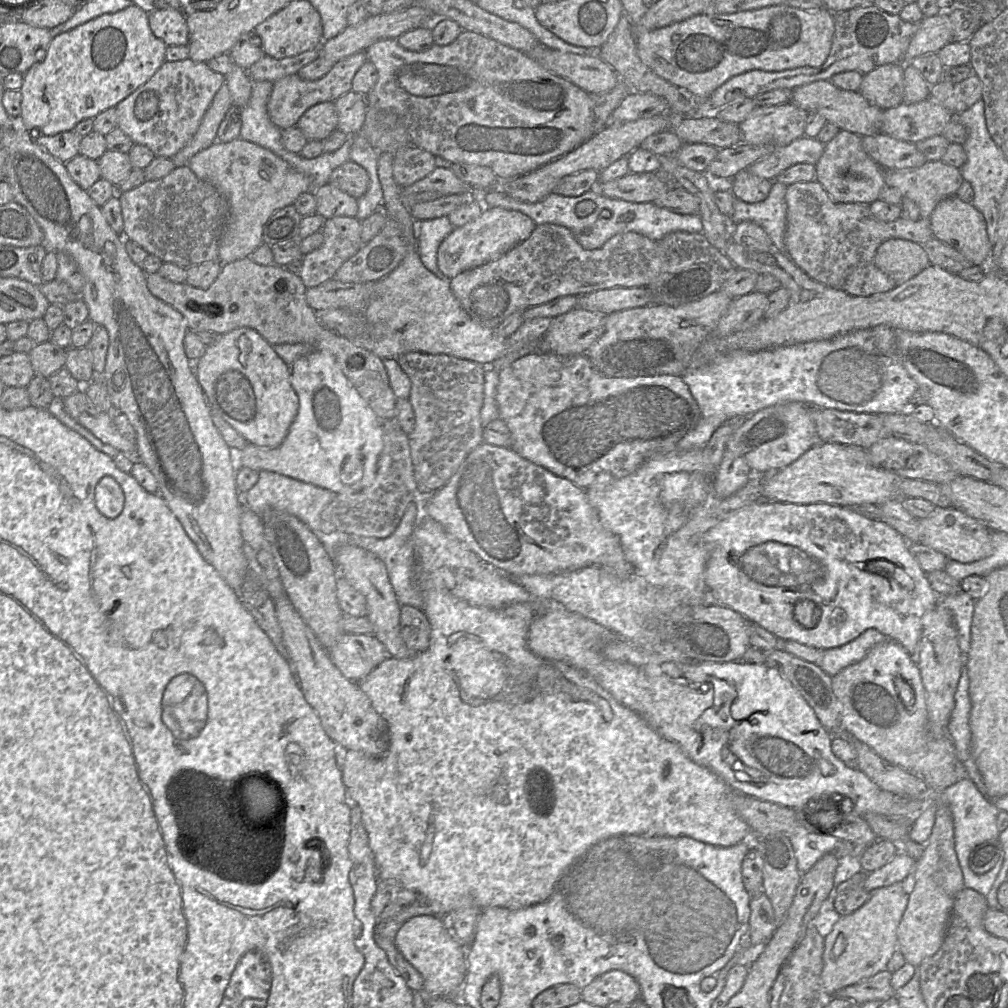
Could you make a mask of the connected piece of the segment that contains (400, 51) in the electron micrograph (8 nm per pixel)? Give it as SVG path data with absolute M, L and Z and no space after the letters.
M462 31L448 45L434 44L426 51L411 51L403 48L397 39L381 39L365 50L367 60L374 64L378 72L378 80L372 90L366 95L367 107L377 110L377 125L388 129L393 125L402 125L406 129L412 145L424 149L434 156L441 156L454 163L468 163L487 166L493 170L500 181L511 180L527 174L548 162L557 159L574 150L590 139L595 133L593 102L591 95L570 81L546 70L543 66L517 49L504 45L484 35Z

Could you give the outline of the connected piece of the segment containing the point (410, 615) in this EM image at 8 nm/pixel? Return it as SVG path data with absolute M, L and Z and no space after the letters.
M401 605L400 632L407 647L414 653L421 653L429 648L431 625L421 609Z

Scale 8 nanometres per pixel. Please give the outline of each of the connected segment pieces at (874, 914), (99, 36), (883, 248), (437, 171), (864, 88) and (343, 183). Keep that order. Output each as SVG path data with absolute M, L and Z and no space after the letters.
M901 882L875 889L869 899L856 911L840 916L832 930L824 938L823 969L821 987L826 999L833 997L842 988L859 983L886 969L886 965L897 949L897 929L907 907L909 895L905 893Z
M136 5L115 13L106 13L72 30L53 37L45 59L34 64L24 75L21 121L27 131L39 129L43 135L71 131L87 118L94 119L101 112L118 103L144 85L166 61L167 45L157 38L148 22L148 13Z
M899 238L882 242L876 250L873 262L877 268L891 277L896 285L908 281L930 264L922 244Z
M435 167L426 177L412 185L401 187L403 194L414 194L435 191L444 195L469 194L471 188L460 180L451 168Z
M885 64L864 74L858 92L882 110L900 105L904 102L904 64Z
M349 160L331 173L329 183L359 199L367 192L370 179L367 171L362 166Z

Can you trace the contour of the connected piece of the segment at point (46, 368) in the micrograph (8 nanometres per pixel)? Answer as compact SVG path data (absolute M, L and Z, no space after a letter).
M46 341L35 345L28 355L35 375L48 378L65 366L67 349Z

